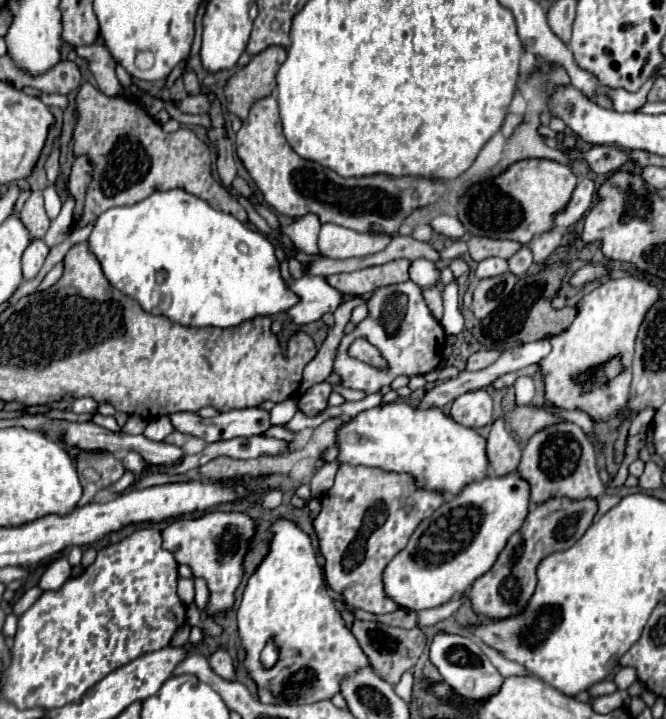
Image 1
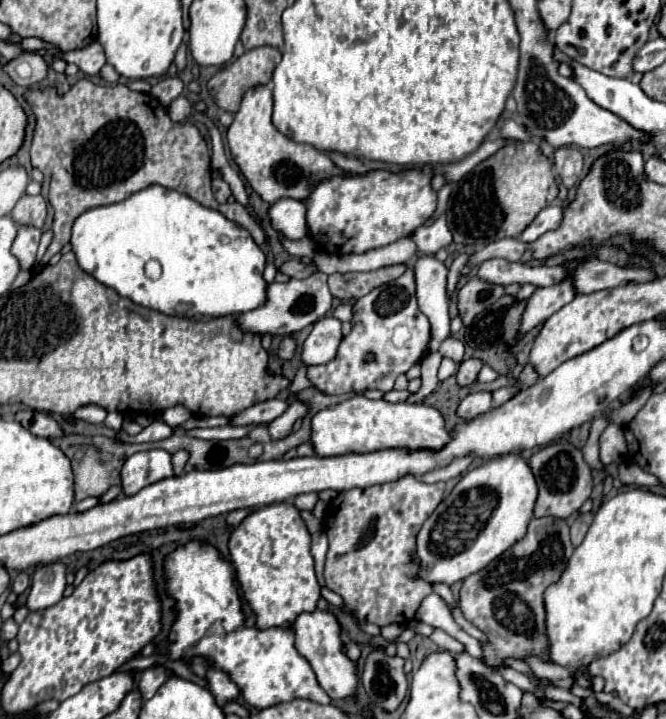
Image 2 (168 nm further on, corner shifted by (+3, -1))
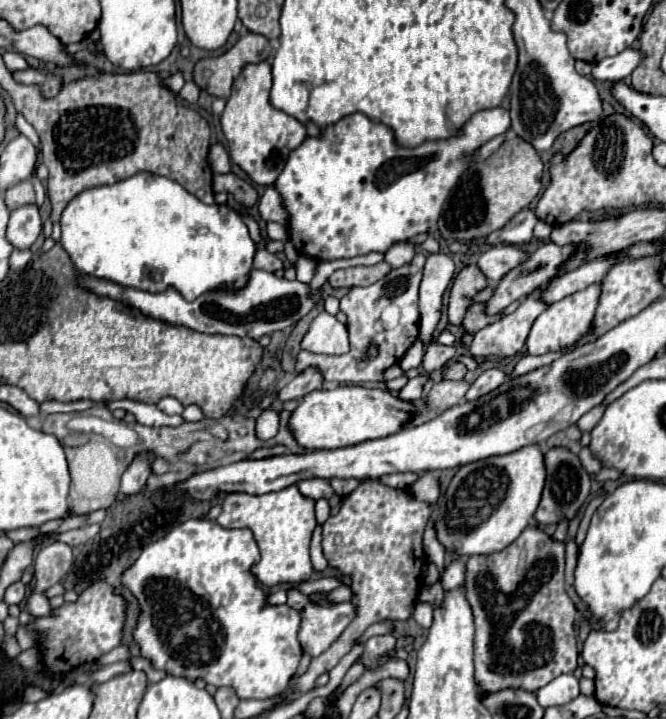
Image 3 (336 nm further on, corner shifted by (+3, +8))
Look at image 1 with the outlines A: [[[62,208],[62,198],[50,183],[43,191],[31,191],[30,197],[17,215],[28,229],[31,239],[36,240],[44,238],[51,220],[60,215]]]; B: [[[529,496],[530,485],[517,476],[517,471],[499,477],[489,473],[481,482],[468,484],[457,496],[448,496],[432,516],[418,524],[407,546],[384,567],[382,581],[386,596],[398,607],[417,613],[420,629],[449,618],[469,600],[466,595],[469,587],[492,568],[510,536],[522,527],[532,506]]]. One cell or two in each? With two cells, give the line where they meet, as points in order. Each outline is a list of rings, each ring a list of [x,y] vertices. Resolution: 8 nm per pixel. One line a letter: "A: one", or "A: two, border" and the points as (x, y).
A: two, border (43, 191), (44, 209), (50, 220)
B: two, border (465, 594), (459, 594), (436, 607), (416, 612)

